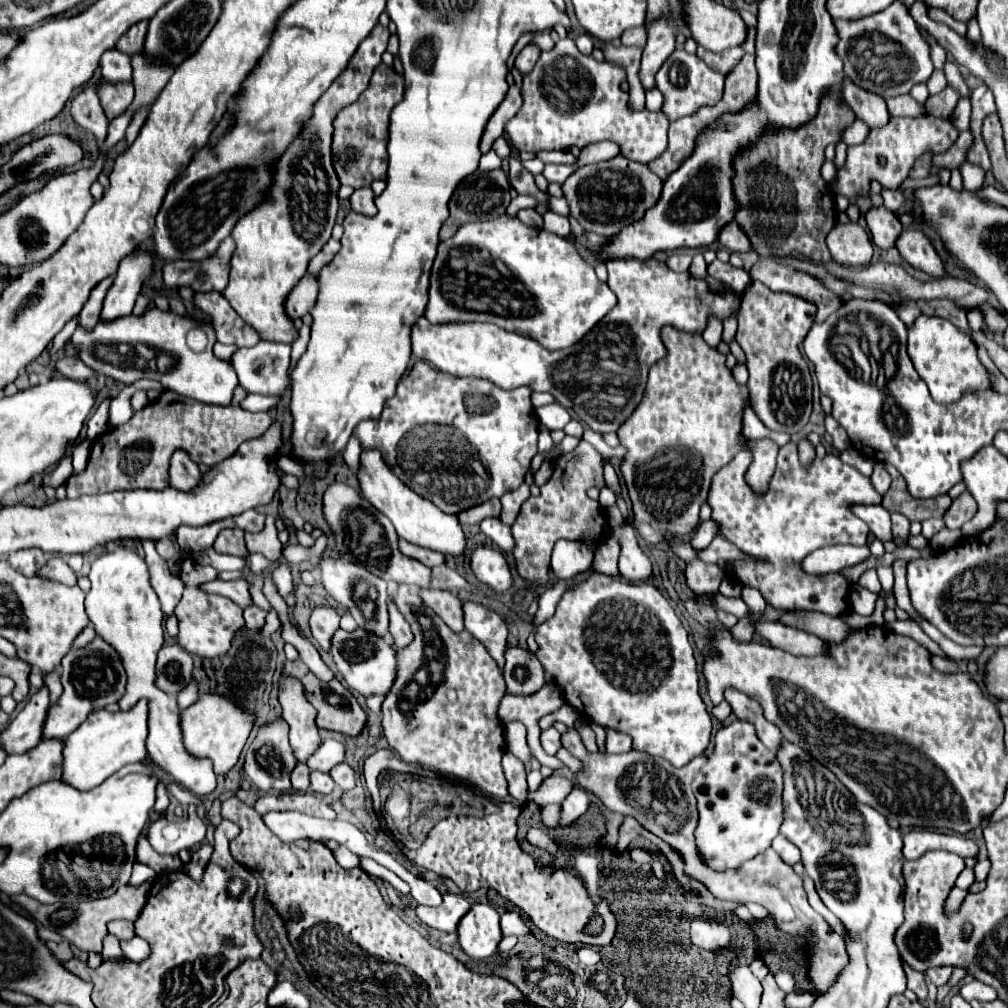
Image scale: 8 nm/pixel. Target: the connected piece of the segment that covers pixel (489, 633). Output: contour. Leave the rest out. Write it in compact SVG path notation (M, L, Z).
M463 602L463 620L465 620L465 630L469 630L475 638L479 638L489 654L497 660L497 664L503 668L503 652L507 648L507 626L503 618L495 612L489 610L483 604L475 602Z

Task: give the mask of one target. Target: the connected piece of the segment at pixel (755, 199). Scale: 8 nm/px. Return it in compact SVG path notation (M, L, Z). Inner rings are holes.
M823 98L817 116L811 122L799 126L797 130L767 128L757 142L737 152L733 158L733 194L737 202L735 222L745 230L753 250L759 254L759 262L751 268L751 278L761 280L771 290L797 294L809 302L815 302L815 322L829 318L829 314L833 314L843 300L819 278L779 264L777 256L789 258L791 252L797 250L811 258L813 264L831 260L825 236L835 226L835 200L819 170L825 162L825 146L829 142L839 142L841 126L849 126L853 118L855 114L847 102L845 106L837 106L833 98Z

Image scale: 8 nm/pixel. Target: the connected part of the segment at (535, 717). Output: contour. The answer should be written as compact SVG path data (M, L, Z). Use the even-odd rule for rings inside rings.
M547 682L539 692L531 696L511 696L505 694L499 704L499 718L503 722L519 720L527 726L527 744L531 748L531 754L549 768L561 768L563 764L555 756L547 756L547 752L541 748L539 734L537 734L537 722L541 716L549 714L560 707L564 697L563 691L554 683Z

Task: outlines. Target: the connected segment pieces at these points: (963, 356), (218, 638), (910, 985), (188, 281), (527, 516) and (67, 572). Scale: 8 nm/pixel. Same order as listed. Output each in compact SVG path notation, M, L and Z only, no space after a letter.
M919 316L913 322L913 326L907 328L907 352L917 374L929 386L929 392L935 402L953 404L953 402L959 402L963 394L983 392L993 388L993 382L991 382L993 376L977 358L975 342L957 326L953 326L947 318Z
M183 558L179 578L185 584L183 598L181 598L179 606L175 608L175 616L179 620L179 636L177 636L179 646L183 646L187 652L201 656L201 658L215 658L215 656L225 654L231 646L233 634L245 626L243 610L225 596L207 594L201 590L201 586L205 582L213 582L219 578L219 572L215 568L197 564L193 558Z
M903 962L903 970L907 974L907 988L915 992L919 1000L925 999L928 995L928 989L924 973L913 970L907 962Z
M227 236L219 250L203 260L203 262L191 262L191 260L173 260L167 262L163 268L163 278L167 286L189 286L195 292L211 292L211 290L223 290L229 282L229 258L233 256L233 238Z
M585 440L579 442L579 446L567 454L561 454L555 462L553 462L553 476L541 486L541 496L539 498L529 498L523 506L521 506L521 514L517 516L515 524L513 524L513 538L517 542L515 546L515 560L517 560L517 570L519 574L533 586L547 586L549 580L549 558L551 558L551 550L553 544L559 538L569 538L569 540L579 540L585 536L593 536L597 540L607 538L607 522L605 522L605 510L601 508L601 504L597 500L591 500L587 496L587 490L593 486L603 486L603 464L605 458Z
M61 556L49 558L45 570L41 570L39 576L41 576L41 578L47 578L47 580L63 582L63 584L67 584L67 586L77 584L77 574L67 566L67 562L65 562Z

